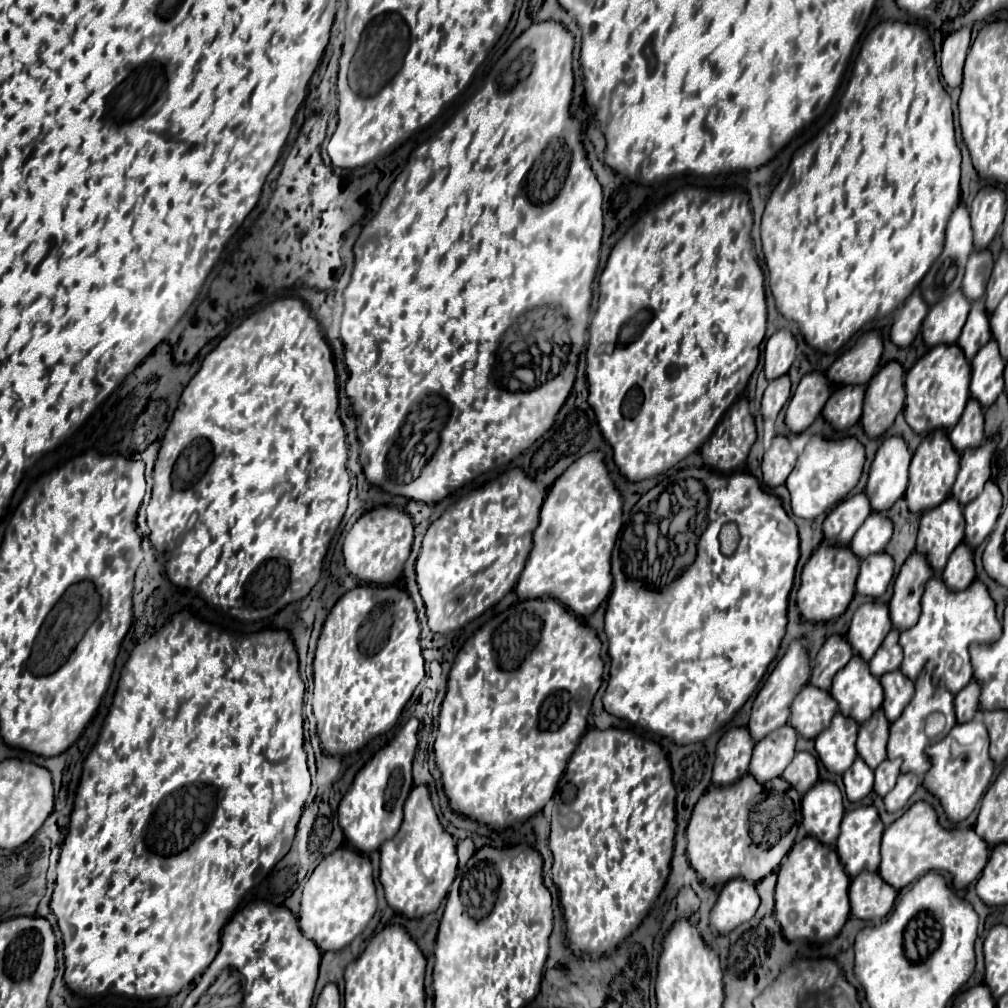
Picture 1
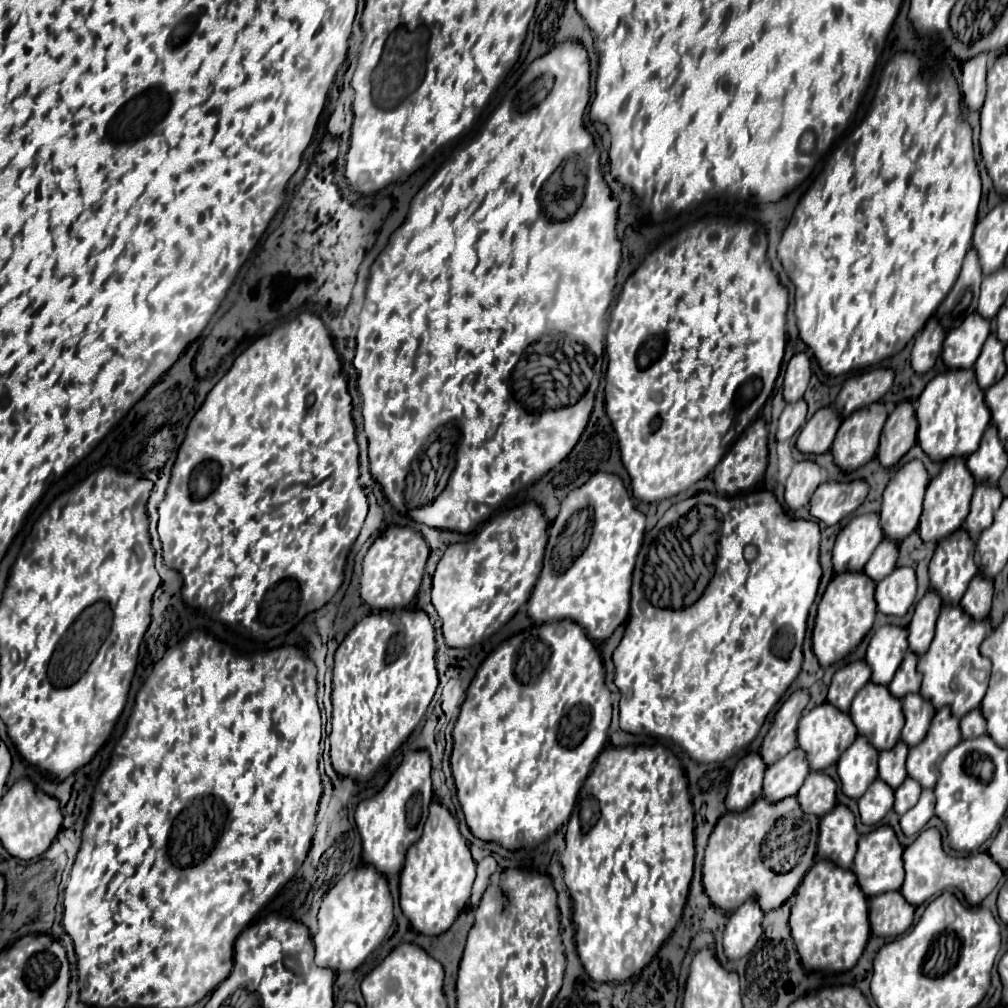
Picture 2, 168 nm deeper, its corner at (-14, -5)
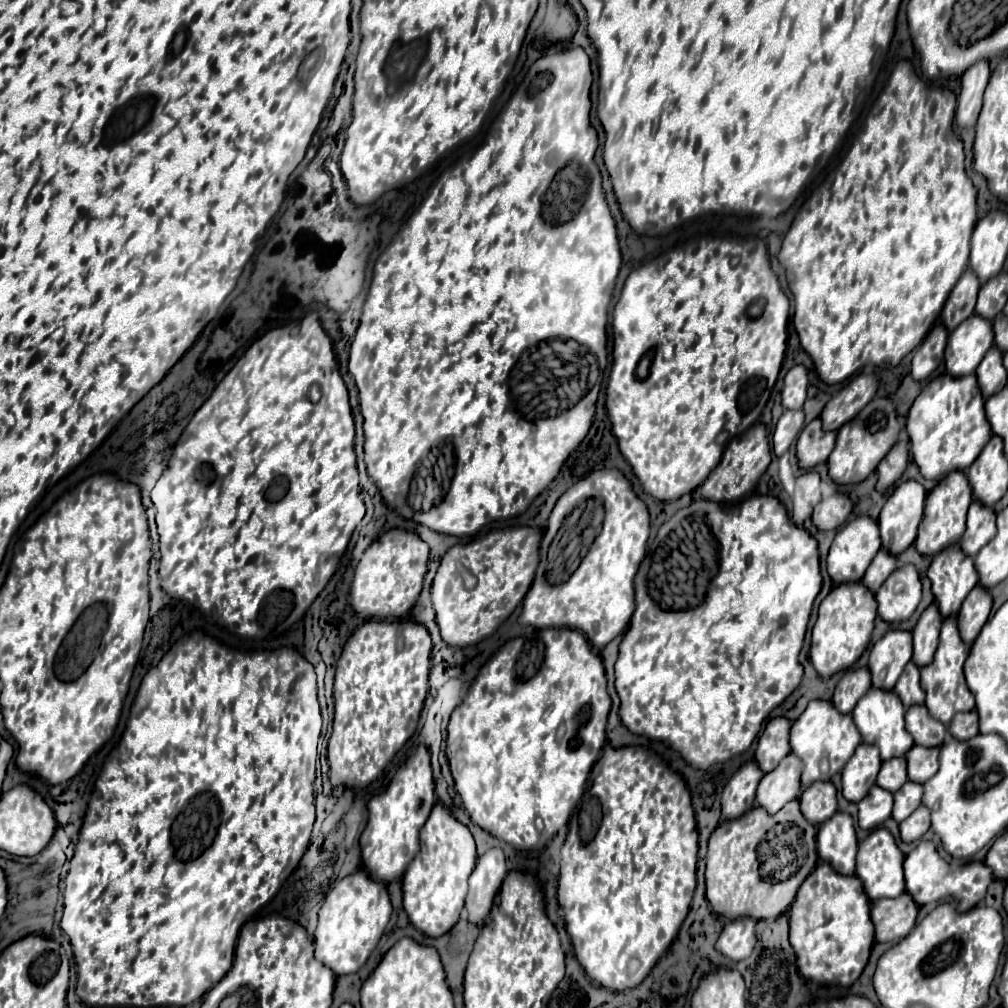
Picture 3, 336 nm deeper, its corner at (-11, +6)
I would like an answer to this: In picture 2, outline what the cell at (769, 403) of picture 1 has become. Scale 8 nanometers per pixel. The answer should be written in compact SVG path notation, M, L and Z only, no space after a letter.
M798 399L794 403L786 403L780 419L778 419L778 433L776 439L790 439L806 421L806 401Z

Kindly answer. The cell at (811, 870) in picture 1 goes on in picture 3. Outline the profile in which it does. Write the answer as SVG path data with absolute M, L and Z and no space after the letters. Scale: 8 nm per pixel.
M817 864L809 874L809 880L801 884L797 898L789 908L789 938L803 978L843 988L849 988L859 980L875 944L869 906L871 900L865 896L865 888L857 876L841 876L833 872L829 864Z

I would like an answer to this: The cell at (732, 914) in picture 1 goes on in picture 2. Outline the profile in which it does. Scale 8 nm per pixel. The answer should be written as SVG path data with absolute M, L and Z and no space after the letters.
M750 897L736 911L732 911L732 915L728 917L728 923L724 929L724 941L722 941L724 953L730 961L744 957L758 943L762 935L764 915L766 913L760 909L754 897Z

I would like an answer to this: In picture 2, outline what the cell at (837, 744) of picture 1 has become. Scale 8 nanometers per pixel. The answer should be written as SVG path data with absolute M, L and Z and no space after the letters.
M858 735L854 743L838 759L838 775L842 791L848 797L860 799L868 785L878 777L878 751L868 743L864 735Z

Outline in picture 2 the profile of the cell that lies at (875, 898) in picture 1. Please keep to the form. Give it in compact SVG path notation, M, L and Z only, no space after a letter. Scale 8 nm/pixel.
M886 891L882 895L868 897L870 903L870 927L874 935L898 937L914 919L914 907L898 893Z

